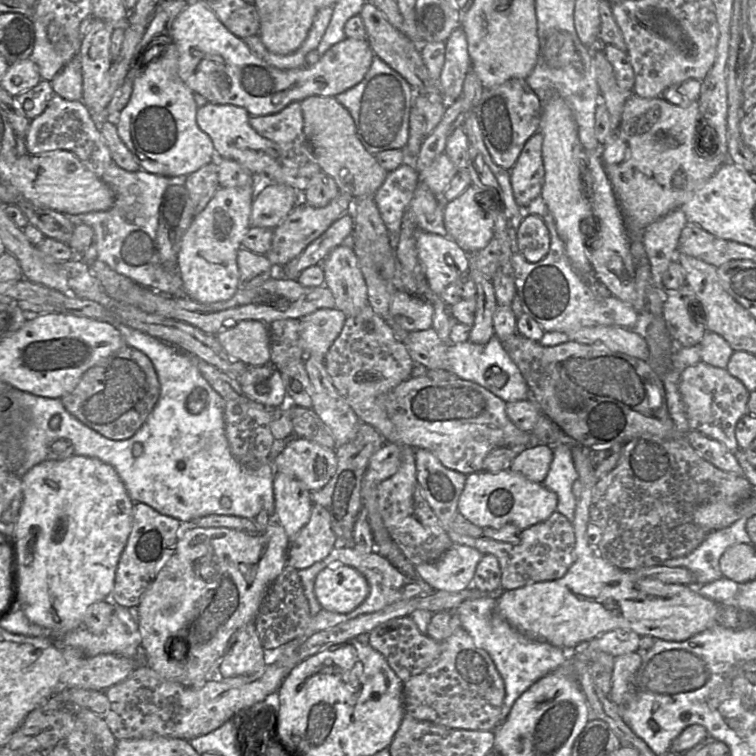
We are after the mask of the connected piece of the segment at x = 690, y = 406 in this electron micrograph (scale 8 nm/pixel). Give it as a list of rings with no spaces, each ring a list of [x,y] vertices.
[[[698,362],[682,371],[679,391],[684,403],[690,430],[697,430],[703,435],[721,442],[734,453],[739,449],[735,428],[738,421],[748,414],[747,403],[750,392],[744,384],[733,377],[726,368],[718,368]]]

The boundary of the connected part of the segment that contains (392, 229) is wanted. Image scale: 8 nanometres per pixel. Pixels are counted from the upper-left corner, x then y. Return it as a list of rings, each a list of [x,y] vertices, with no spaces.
[[[402,164],[388,173],[381,187],[374,194],[381,219],[394,243],[399,237],[402,218],[419,182],[414,167]]]

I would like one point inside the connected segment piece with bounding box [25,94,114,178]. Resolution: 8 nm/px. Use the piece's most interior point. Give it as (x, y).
(67, 125)

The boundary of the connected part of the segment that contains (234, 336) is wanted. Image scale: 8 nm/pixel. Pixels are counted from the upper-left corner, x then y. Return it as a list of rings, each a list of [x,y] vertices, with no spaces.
[[[243,320],[226,326],[216,337],[231,358],[248,366],[270,364],[270,332],[266,323]]]

